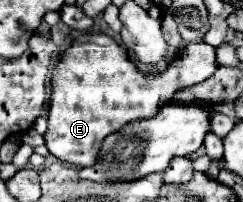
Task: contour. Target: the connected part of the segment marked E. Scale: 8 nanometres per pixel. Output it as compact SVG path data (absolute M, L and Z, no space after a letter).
M82 34L62 54L52 72L48 132L44 134L46 148L62 162L80 168L92 166L108 134L118 132L128 122L150 118L162 104L172 100L178 90L204 82L216 68L216 48L198 42L184 46L184 50L168 62L164 72L144 74L128 58L126 48L108 34Z

